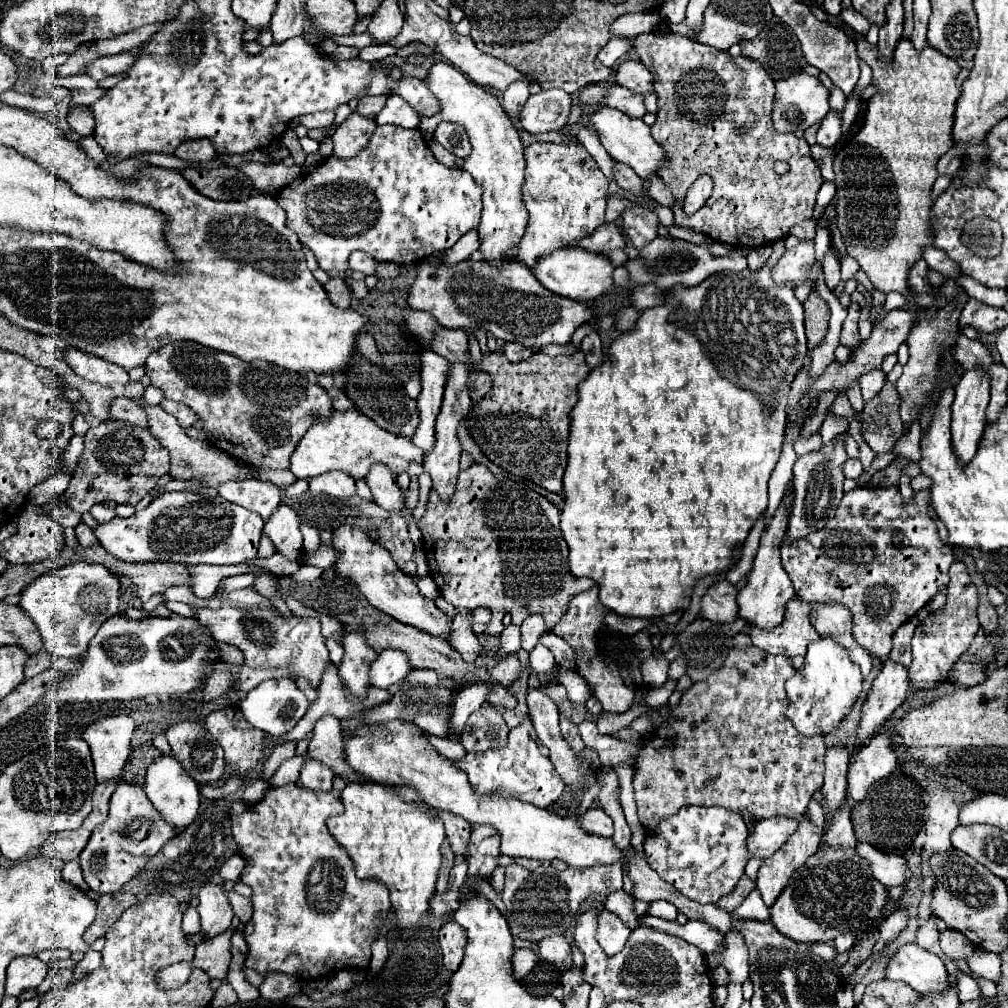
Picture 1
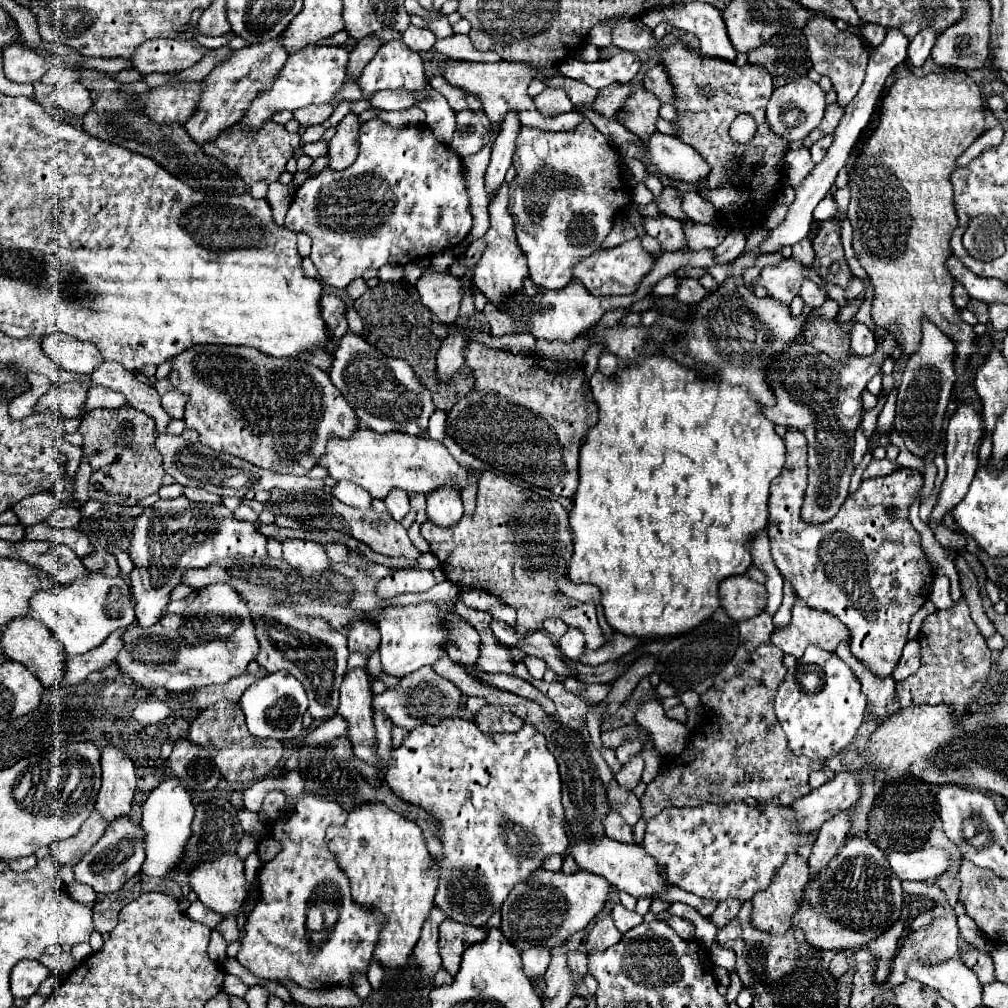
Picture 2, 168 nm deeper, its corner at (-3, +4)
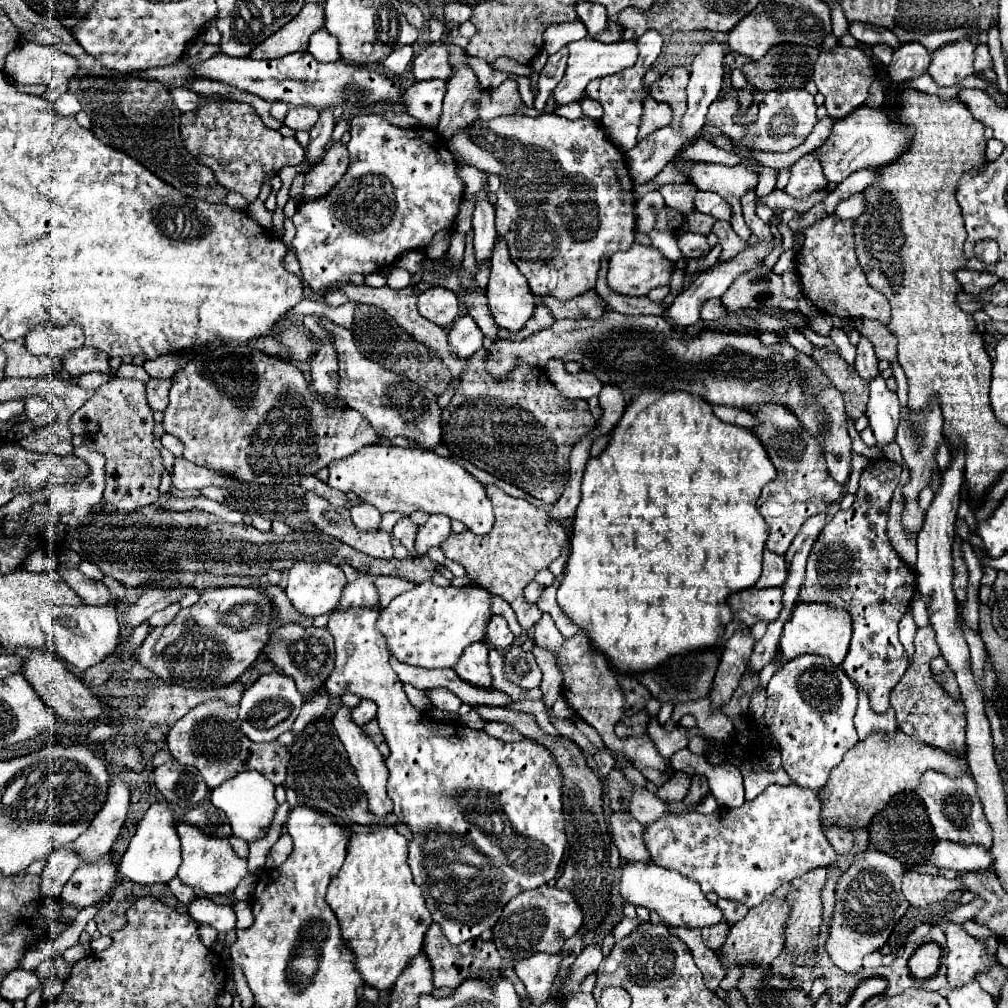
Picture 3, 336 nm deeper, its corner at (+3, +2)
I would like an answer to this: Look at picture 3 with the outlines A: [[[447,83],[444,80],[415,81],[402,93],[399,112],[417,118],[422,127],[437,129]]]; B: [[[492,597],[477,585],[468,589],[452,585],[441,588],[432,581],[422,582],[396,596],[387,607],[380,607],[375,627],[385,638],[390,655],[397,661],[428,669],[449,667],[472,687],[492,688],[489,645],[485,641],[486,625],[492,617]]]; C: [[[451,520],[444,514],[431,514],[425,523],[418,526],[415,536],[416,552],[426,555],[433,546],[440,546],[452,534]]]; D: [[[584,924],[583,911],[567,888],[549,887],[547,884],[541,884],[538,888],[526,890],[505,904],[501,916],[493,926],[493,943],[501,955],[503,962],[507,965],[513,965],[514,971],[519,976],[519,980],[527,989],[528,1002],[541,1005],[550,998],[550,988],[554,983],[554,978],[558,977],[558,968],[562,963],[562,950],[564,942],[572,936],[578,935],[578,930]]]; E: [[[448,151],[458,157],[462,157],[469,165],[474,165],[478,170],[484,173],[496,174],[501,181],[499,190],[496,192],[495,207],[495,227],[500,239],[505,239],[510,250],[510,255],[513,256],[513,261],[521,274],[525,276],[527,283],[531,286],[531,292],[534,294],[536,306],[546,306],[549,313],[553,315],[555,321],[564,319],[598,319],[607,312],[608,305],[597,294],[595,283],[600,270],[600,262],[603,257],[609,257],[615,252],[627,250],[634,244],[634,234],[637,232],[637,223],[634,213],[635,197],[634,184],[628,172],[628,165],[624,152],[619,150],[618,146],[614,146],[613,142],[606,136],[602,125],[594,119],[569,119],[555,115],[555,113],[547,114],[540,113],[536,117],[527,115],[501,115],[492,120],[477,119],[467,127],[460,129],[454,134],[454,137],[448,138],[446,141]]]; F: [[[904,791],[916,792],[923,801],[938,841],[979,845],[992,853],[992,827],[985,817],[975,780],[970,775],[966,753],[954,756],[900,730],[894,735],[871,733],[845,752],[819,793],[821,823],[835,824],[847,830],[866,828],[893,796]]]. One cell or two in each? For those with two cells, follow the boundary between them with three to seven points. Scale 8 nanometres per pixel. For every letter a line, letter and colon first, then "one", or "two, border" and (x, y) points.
A: one
B: two, border (484, 640), (477, 640), (467, 645), (452, 668)
C: one
D: two, border (559, 953), (537, 952), (511, 964)
E: two, border (594, 289), (592, 288), (566, 299), (554, 298), (551, 295), (545, 294), (534, 295)
F: two, border (969, 775), (950, 776), (931, 769), (922, 775), (914, 791)

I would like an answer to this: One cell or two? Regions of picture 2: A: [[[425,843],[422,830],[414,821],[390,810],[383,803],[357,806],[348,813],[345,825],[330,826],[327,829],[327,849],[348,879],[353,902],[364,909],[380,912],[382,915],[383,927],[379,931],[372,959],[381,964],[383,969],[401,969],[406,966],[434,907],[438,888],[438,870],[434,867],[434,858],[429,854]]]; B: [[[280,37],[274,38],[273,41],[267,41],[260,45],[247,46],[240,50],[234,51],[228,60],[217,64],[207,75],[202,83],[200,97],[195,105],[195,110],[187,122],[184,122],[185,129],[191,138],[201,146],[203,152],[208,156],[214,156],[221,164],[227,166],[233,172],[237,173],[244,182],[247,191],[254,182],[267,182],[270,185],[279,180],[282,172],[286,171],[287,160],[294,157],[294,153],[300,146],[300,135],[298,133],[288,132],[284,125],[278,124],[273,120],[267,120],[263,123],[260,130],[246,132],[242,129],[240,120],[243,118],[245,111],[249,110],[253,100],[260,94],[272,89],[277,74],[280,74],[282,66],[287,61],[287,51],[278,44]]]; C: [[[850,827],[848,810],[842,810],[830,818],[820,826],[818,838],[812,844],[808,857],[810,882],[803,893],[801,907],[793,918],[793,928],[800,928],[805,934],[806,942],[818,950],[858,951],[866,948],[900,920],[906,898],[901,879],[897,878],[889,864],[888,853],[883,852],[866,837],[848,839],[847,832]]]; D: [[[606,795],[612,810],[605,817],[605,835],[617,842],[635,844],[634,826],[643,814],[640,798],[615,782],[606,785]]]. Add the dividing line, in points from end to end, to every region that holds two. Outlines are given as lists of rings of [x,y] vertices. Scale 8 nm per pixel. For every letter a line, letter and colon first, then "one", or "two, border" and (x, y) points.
A: one
B: two, border (239, 122), (237, 121), (229, 125), (212, 139), (206, 140), (202, 146)
C: two, border (847, 838), (826, 867), (817, 877), (810, 881)
D: two, border (612, 809), (623, 818), (633, 826)

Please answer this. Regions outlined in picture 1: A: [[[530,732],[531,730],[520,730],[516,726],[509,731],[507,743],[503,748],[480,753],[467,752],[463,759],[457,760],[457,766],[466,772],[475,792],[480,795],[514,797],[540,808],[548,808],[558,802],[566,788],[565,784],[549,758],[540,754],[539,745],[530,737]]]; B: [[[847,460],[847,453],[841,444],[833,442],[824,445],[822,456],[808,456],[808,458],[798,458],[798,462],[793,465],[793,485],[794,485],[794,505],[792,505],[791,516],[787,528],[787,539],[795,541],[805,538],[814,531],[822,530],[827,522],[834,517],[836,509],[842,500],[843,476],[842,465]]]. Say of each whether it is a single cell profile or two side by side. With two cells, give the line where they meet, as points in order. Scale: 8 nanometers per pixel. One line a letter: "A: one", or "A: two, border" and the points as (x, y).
A: one
B: one

